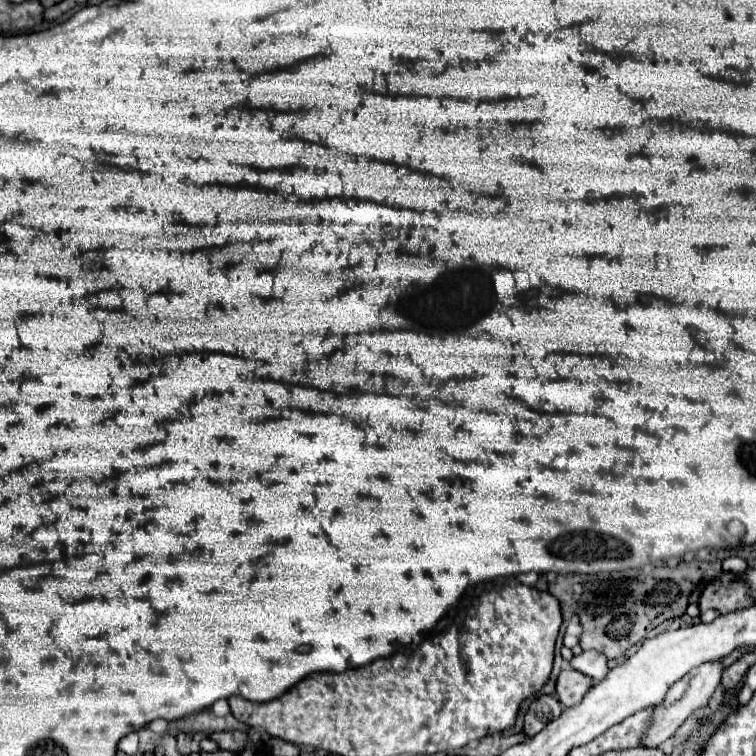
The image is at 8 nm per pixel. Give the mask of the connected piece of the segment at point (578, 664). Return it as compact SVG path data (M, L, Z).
M583 651L581 655L575 655L575 659L571 661L571 667L593 677L595 681L605 679L605 675L609 675L611 671L609 659L599 651Z

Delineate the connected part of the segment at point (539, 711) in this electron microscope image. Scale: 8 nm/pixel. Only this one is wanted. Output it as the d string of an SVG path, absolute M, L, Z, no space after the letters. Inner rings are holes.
M543 695L543 697L537 697L535 701L531 701L529 711L525 715L527 737L537 735L547 723L557 719L563 713L563 709L565 709L563 703L559 703L559 699L551 697L551 695Z

